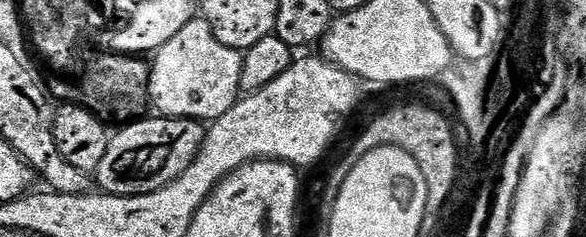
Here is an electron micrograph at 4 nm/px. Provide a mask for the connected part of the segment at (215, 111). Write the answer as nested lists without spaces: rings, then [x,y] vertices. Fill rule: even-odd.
[[[196,16],[153,55],[150,106],[164,118],[194,118],[209,124],[238,102],[241,71],[242,54],[220,44],[205,17]]]

